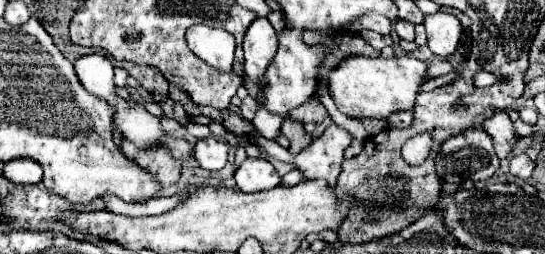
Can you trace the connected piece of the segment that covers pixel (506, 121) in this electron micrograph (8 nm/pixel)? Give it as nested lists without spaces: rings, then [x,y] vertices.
[[[498,112],[492,118],[488,118],[484,122],[484,130],[492,136],[498,158],[508,158],[516,146],[526,142],[526,138],[516,138],[514,124],[506,112]]]

